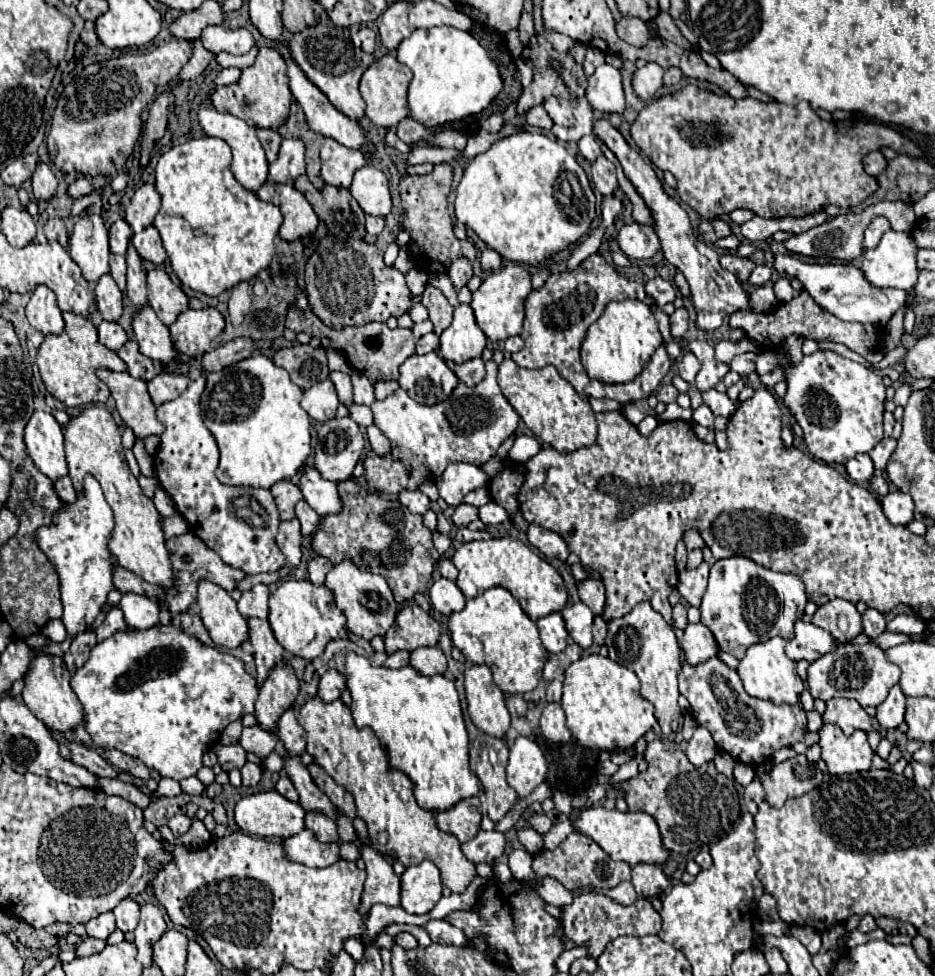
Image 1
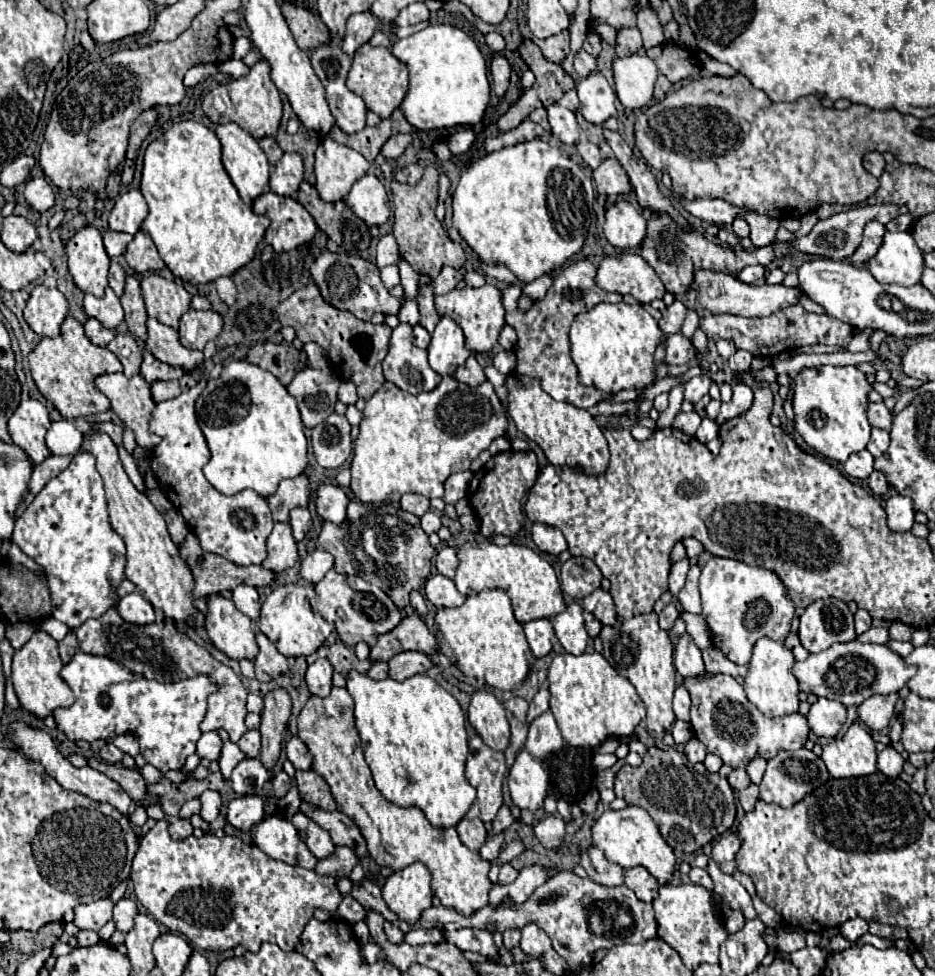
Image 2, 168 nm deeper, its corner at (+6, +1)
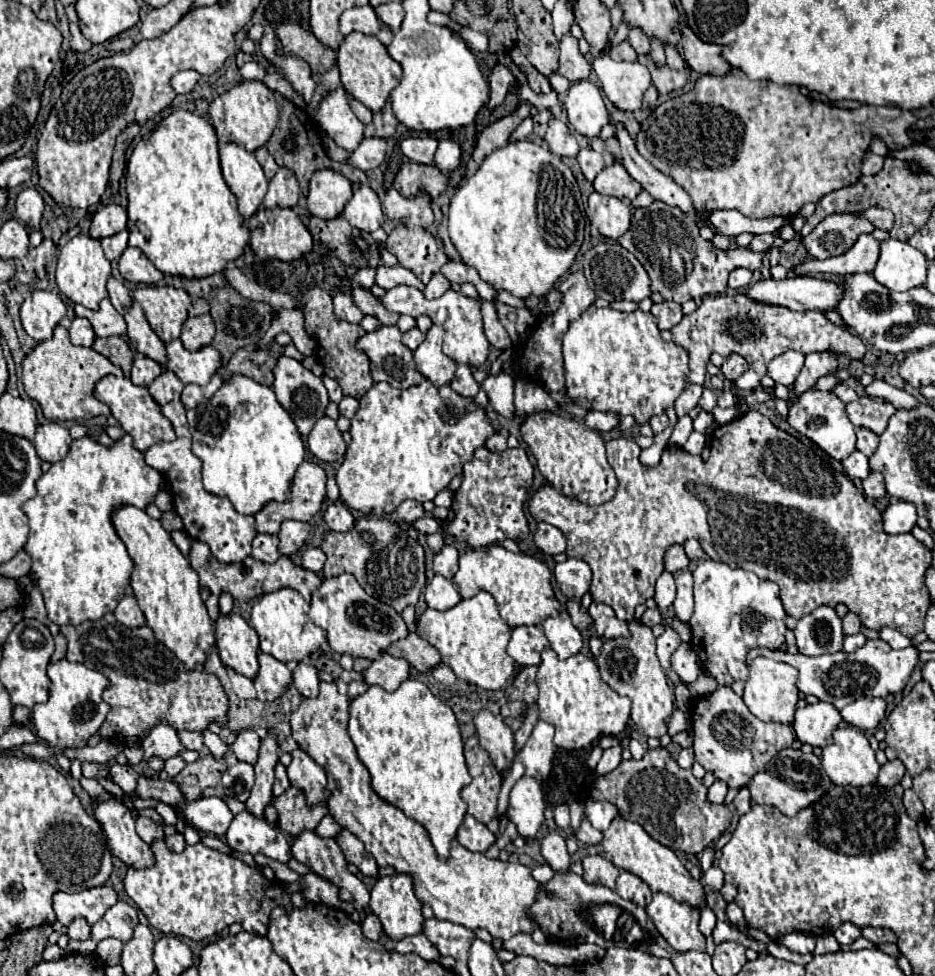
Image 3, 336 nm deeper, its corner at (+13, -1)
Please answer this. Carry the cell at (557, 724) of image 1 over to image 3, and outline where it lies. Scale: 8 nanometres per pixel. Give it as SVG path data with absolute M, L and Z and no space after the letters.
M537 721L531 737L527 739L523 751L515 757L513 769L509 773L509 777L505 779L501 793L499 793L499 807L497 807L497 817L501 817L507 811L507 797L511 791L511 785L523 777L523 775L531 775L535 777L539 783L549 777L549 771L552 770L552 761L557 750L560 750L553 743L553 733L555 727L545 723L545 721Z

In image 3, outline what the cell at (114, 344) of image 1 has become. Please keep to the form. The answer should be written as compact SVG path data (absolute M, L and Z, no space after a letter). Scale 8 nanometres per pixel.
M75 317L71 327L69 327L69 333L71 333L71 343L73 345L91 347L95 343L95 333L93 333L93 327L91 327L91 323L87 319Z

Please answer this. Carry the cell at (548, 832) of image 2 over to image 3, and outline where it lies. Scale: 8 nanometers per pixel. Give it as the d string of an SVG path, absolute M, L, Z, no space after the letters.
M549 831L541 837L541 855L553 867L553 871L559 871L559 873L569 871L571 857L565 847L565 839L559 833Z

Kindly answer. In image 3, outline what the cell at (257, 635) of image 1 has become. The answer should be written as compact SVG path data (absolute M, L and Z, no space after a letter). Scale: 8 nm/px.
M259 651L257 653L259 659L259 673L253 679L255 691L257 691L257 699L261 701L273 701L279 695L283 695L285 687L293 681L291 679L291 671L285 663L277 661L275 657Z

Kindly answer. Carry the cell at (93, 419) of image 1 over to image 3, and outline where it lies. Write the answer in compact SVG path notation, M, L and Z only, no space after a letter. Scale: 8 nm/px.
M135 505L115 507L111 521L135 563L131 573L131 587L141 611L145 613L147 625L153 629L155 637L187 665L187 669L205 663L205 651L215 645L213 621L209 619L205 603L199 597L199 577L191 569L187 557L181 555L163 525L149 517L145 509Z

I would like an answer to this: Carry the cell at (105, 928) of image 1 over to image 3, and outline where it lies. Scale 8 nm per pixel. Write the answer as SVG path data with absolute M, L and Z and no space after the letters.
M103 885L99 889L85 889L81 893L55 893L53 907L57 919L63 925L71 925L77 917L83 917L89 925L95 925L103 917L103 913L111 905L115 905L115 901L115 891Z

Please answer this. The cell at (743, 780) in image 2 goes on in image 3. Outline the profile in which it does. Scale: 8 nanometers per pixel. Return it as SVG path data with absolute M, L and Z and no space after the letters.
M715 781L711 787L709 787L709 801L715 801L715 803L723 803L725 801L725 795L727 795L729 787L725 781Z

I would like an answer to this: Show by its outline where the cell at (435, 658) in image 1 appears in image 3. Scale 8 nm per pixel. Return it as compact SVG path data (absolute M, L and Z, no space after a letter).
M383 655L371 663L371 667L363 673L363 679L369 685L381 685L387 691L395 691L409 677L409 663L401 657Z

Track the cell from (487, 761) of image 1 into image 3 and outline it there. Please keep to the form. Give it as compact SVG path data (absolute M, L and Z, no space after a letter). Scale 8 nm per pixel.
M469 737L465 741L465 759L473 781L461 791L461 797L469 807L467 809L469 815L473 815L481 823L489 823L495 817L501 775L491 763L489 753L481 749L477 737Z

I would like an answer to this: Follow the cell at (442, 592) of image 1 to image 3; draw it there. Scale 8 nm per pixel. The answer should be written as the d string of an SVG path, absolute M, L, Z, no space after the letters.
M435 575L433 581L429 581L425 587L425 601L437 611L447 611L461 601L461 595L449 579Z

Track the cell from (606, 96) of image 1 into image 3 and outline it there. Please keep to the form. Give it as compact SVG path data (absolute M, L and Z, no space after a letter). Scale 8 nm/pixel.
M589 79L571 83L565 97L565 109L569 115L569 123L577 133L585 137L597 137L601 127L609 123L609 113L603 103L601 89Z

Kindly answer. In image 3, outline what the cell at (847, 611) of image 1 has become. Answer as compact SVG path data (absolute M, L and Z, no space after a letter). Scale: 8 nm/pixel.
M817 607L809 615L801 617L795 627L795 639L799 653L823 655L837 653L843 647L841 617L833 607Z

